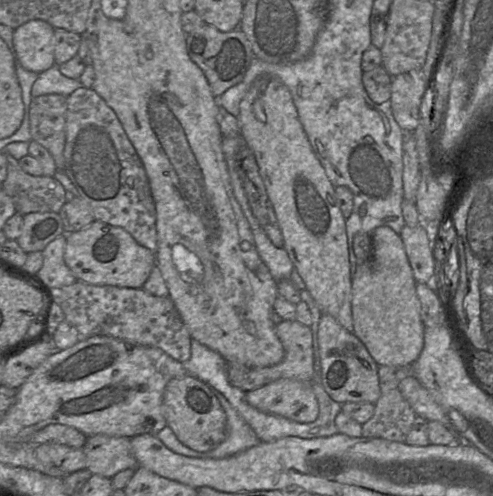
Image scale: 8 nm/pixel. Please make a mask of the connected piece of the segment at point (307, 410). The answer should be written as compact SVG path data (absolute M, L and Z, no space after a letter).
M282 378L246 392L245 399L254 408L299 423L314 422L319 405L311 381Z

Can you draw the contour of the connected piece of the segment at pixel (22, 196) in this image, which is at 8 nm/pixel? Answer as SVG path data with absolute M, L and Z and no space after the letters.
M6 153L7 177L3 191L12 199L16 212L57 212L66 203L66 189L54 176L34 176L25 172L19 160Z

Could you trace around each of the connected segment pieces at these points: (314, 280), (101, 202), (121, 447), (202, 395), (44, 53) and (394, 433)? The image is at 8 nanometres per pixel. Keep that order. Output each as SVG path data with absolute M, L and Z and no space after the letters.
M258 76L240 102L240 136L253 152L268 198L273 206L284 239L284 249L322 313L333 316L347 331L354 331L352 319L352 276L346 219L335 196L335 187L312 150L287 86L277 77Z
M80 87L67 96L66 143L63 170L78 195L91 207L96 220L122 227L139 244L155 252L157 241L157 213L142 161L128 138L118 116L93 88Z
M108 435L89 436L83 447L87 470L92 475L112 479L117 473L137 467L131 438Z
M186 375L171 379L164 390L162 412L167 426L186 447L197 452L208 452L219 446L227 436L226 414L210 386Z
M31 20L13 31L13 45L24 69L41 73L55 64L54 28L43 20Z
M412 365L404 366L379 366L380 397L374 404L374 415L362 425L362 437L382 438L389 441L405 443L406 437L415 422L417 415L404 399L399 383L408 376L413 376Z

